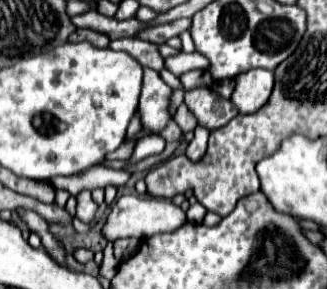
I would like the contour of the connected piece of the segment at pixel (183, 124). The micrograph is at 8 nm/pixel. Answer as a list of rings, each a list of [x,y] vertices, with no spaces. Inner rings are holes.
[[[181,104],[181,106],[177,108],[177,112],[175,112],[173,120],[179,124],[179,128],[181,128],[181,132],[183,132],[181,142],[185,142],[185,134],[187,134],[187,132],[191,132],[191,130],[195,130],[195,126],[197,126],[197,122],[195,122],[193,114],[187,110],[187,106],[185,106],[185,104]]]

